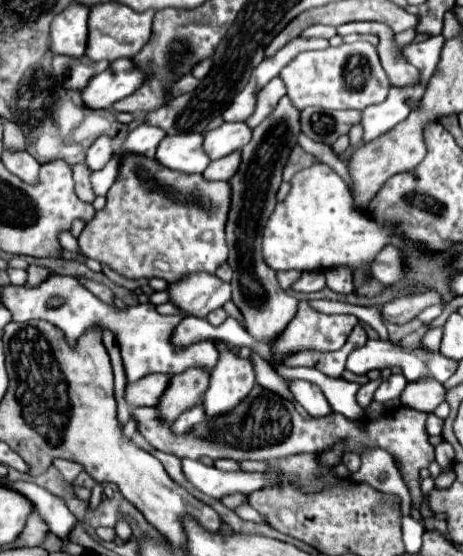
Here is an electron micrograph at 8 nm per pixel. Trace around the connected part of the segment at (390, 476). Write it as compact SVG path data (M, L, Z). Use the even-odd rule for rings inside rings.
M363 449L361 453L361 467L353 475L355 481L365 481L377 491L395 494L401 498L402 511L405 514L411 511L411 498L401 475L393 463L393 457L385 453L385 449Z

